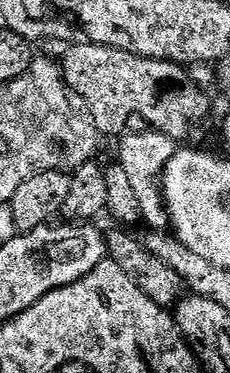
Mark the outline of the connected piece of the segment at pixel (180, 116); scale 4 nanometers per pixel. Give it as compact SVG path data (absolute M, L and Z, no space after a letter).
M75 41L66 48L61 58L61 70L64 80L72 92L83 98L94 128L100 136L115 135L119 137L128 130L127 119L136 115L144 119L146 126L152 131L167 134L173 140L182 141L203 118L211 111L211 103L207 95L186 75L184 68L177 63L170 63L164 59L146 59L128 51L119 51L115 47L106 47L100 43L90 41Z

